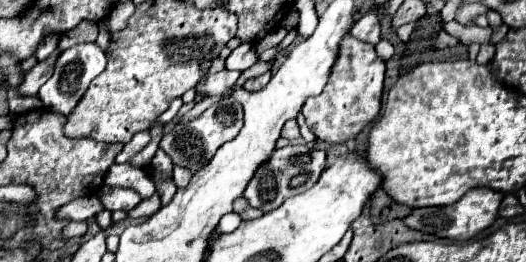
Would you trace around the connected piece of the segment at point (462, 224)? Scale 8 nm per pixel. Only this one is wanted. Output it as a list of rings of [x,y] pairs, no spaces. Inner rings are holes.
[[[473,188],[457,204],[451,204],[451,206],[433,206],[433,208],[417,208],[403,222],[409,228],[413,228],[413,230],[435,234],[439,238],[469,240],[469,238],[477,236],[479,232],[483,232],[485,228],[489,228],[495,222],[503,198],[505,198],[505,194],[495,192],[491,188]]]

